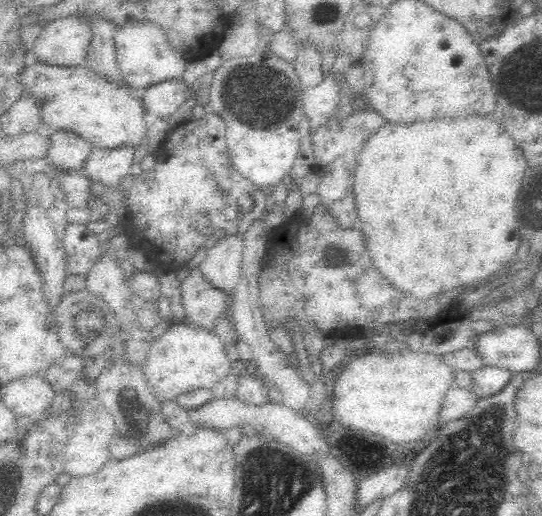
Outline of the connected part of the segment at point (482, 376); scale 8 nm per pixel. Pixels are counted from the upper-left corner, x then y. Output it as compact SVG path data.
M483 365L472 372L471 376L471 389L477 394L478 399L497 395L507 384L519 379L510 369L496 365Z

